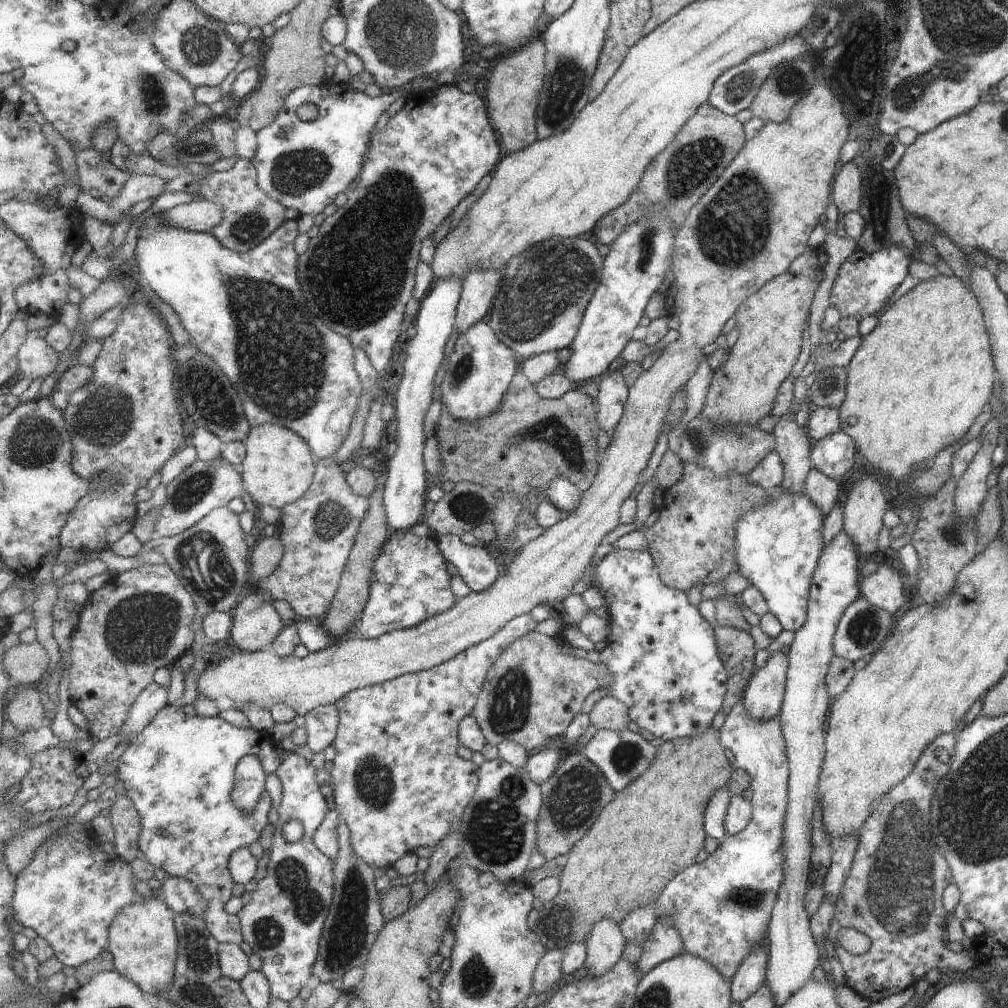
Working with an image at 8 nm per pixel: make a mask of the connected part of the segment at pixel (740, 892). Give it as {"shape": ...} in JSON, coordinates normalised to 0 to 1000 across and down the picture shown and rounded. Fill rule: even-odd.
{"shape":[[[737,695],[727,698],[724,706],[718,711],[715,720],[714,736],[725,750],[729,763],[738,763],[744,769],[744,783],[746,784],[746,812],[740,822],[717,833],[714,839],[696,856],[690,856],[675,866],[653,892],[653,915],[661,909],[667,909],[667,915],[681,935],[680,943],[694,948],[694,952],[701,954],[712,966],[720,970],[728,970],[736,952],[744,946],[744,940],[758,938],[762,931],[762,917],[766,902],[770,897],[772,881],[776,877],[776,857],[778,847],[776,843],[776,829],[778,829],[778,812],[782,800],[782,771],[783,756],[780,750],[778,729],[774,724],[774,711],[764,712],[752,716],[742,708]]]}

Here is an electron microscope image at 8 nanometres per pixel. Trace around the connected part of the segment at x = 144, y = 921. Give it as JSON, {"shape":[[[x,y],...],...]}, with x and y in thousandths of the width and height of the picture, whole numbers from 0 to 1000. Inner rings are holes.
{"shape":[[[158,889],[123,901],[110,921],[108,943],[113,947],[117,964],[133,972],[152,992],[153,987],[167,984],[174,972],[179,940],[175,909],[174,903]]]}

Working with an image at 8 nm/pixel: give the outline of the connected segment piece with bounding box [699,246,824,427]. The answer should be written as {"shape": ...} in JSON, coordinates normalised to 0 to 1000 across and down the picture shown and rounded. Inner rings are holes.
{"shape":[[[801,244],[800,250],[790,255],[778,272],[763,278],[737,299],[730,311],[732,337],[724,345],[719,361],[708,367],[693,413],[712,423],[740,419],[752,424],[754,417],[766,409],[772,384],[785,373],[786,363],[794,353],[804,304],[817,277],[816,262],[808,249]]]}

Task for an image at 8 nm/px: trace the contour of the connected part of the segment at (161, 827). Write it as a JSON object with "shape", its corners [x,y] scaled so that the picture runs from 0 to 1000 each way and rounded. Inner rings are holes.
{"shape":[[[175,697],[167,699],[161,706],[159,706],[155,711],[155,714],[153,714],[153,716],[151,716],[151,718],[149,718],[149,720],[147,720],[147,722],[135,732],[134,736],[128,739],[124,747],[113,756],[113,766],[122,774],[125,788],[127,788],[133,795],[135,802],[137,802],[139,808],[141,808],[141,813],[143,813],[143,819],[141,819],[141,833],[139,833],[141,848],[145,849],[154,860],[162,861],[171,870],[185,871],[185,873],[188,873],[188,875],[198,883],[200,889],[202,889],[202,893],[206,893],[204,915],[206,915],[210,927],[219,936],[232,936],[238,938],[242,937],[243,934],[241,916],[239,915],[238,908],[230,908],[224,903],[226,895],[228,895],[230,889],[232,889],[230,883],[232,883],[232,879],[235,878],[232,869],[230,869],[230,865],[228,865],[230,848],[234,847],[236,843],[240,843],[240,841],[248,841],[249,837],[257,835],[256,833],[258,833],[258,829],[260,829],[262,822],[268,819],[268,812],[266,812],[266,808],[268,808],[268,804],[272,802],[270,800],[270,788],[268,788],[265,783],[260,787],[254,802],[252,802],[250,806],[242,806],[241,802],[238,803],[238,800],[230,795],[229,788],[234,784],[236,758],[238,758],[242,752],[246,752],[246,750],[254,750],[254,752],[257,752],[259,755],[265,768],[271,766],[274,767],[278,764],[280,758],[282,758],[282,752],[288,750],[288,748],[292,748],[292,746],[285,746],[279,741],[279,739],[275,738],[268,725],[258,725],[254,724],[254,722],[246,722],[246,724],[242,724],[230,717],[224,716],[224,714],[218,710],[201,711],[196,708],[194,710],[187,710],[187,708],[183,706],[182,700]]]}

